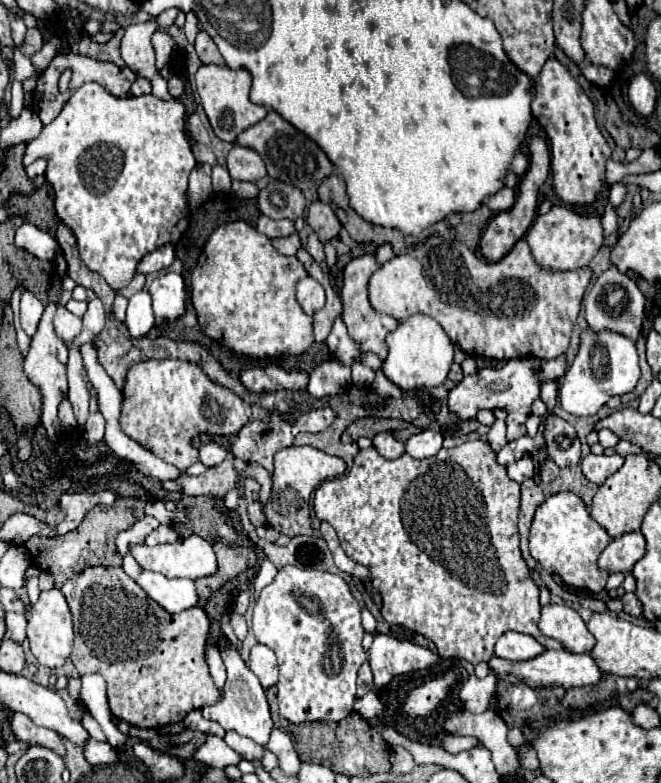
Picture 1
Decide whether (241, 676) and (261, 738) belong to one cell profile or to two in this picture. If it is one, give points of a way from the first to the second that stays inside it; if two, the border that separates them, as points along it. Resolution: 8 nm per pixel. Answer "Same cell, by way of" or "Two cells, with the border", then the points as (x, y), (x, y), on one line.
Same cell, by way of (247, 717)

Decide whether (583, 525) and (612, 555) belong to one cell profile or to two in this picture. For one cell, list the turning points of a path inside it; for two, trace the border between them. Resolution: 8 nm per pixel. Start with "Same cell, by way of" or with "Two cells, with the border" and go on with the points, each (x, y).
Two cells, with the border (609, 574), (607, 571), (600, 569), (597, 562), (611, 539)

